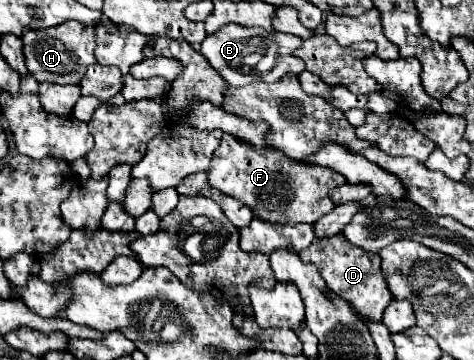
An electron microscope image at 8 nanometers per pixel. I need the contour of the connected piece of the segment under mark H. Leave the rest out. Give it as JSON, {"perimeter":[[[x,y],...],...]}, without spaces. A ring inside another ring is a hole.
{"perimeter":[[[65,21],[49,29],[25,29],[21,39],[27,69],[33,77],[37,77],[37,81],[53,81],[61,85],[79,83],[81,77],[85,75],[85,69],[97,61],[93,55],[95,49],[93,25],[81,25],[79,21]]]}

